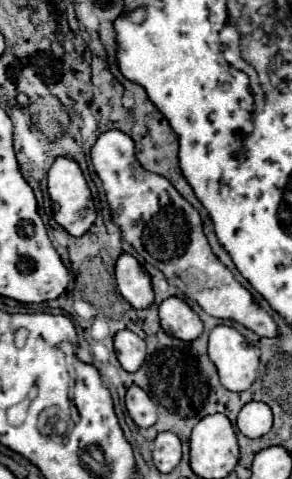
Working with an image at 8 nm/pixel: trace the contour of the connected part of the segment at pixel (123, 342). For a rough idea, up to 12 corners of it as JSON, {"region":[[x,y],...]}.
{"region":[[135,332],[115,334],[115,352],[127,372],[137,372],[147,346]]}

